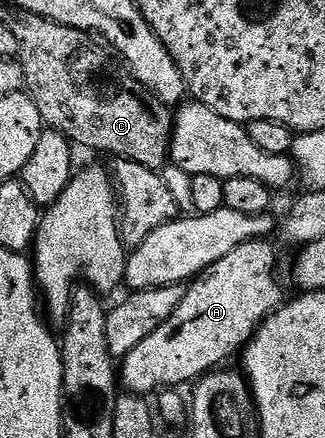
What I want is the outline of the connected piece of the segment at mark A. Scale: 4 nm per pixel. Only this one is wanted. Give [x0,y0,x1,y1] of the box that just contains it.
[121,238,285,397]

